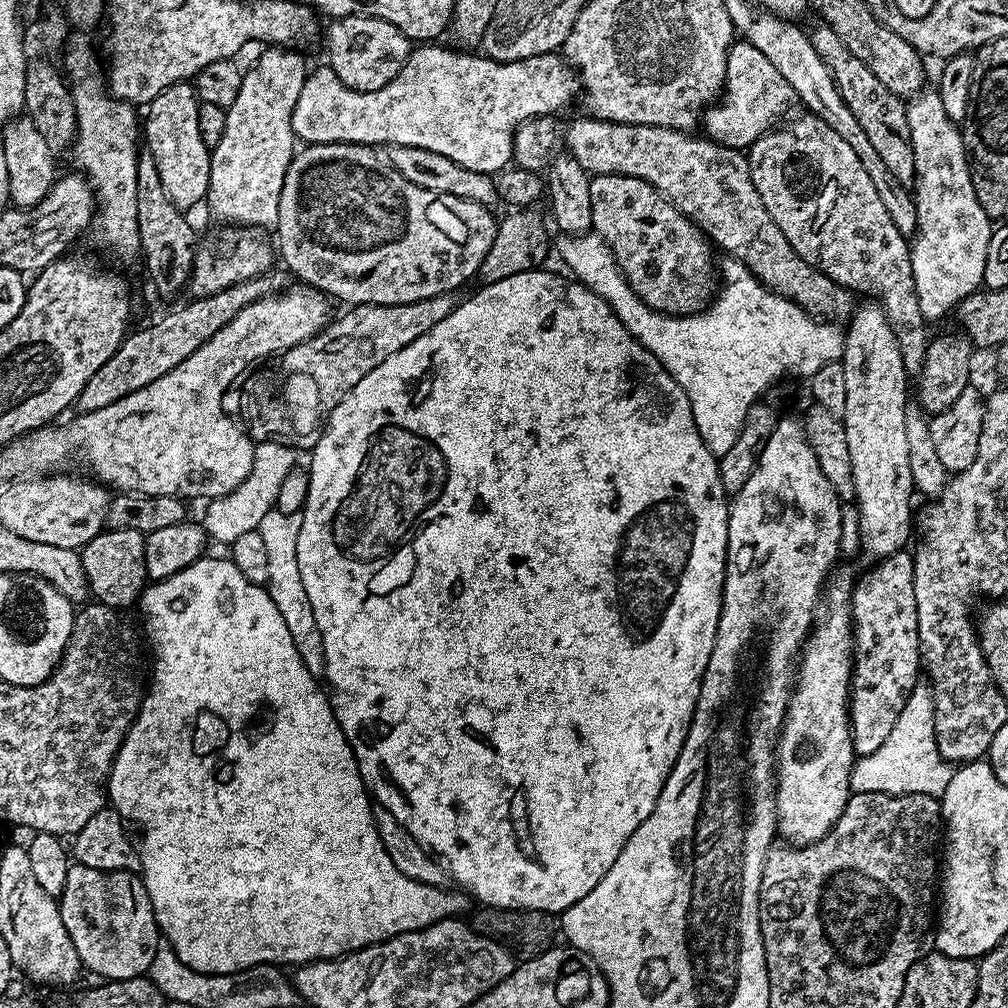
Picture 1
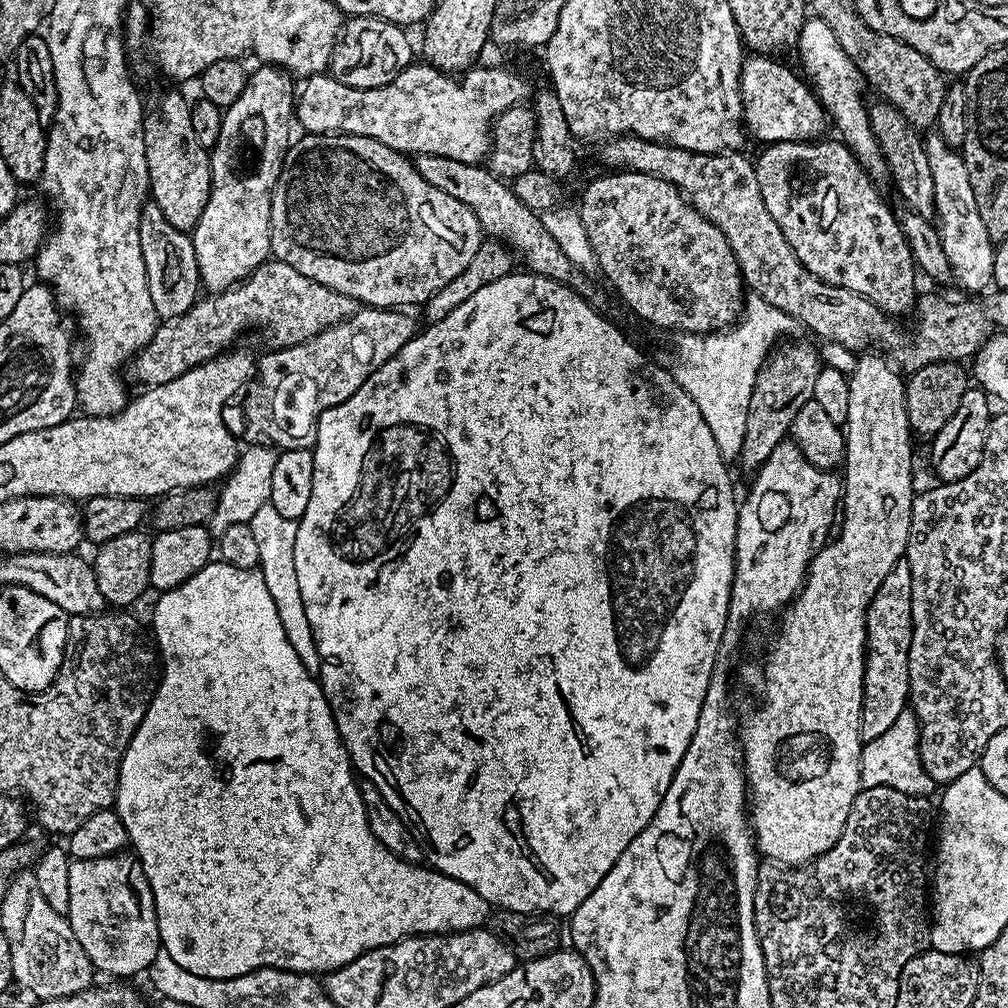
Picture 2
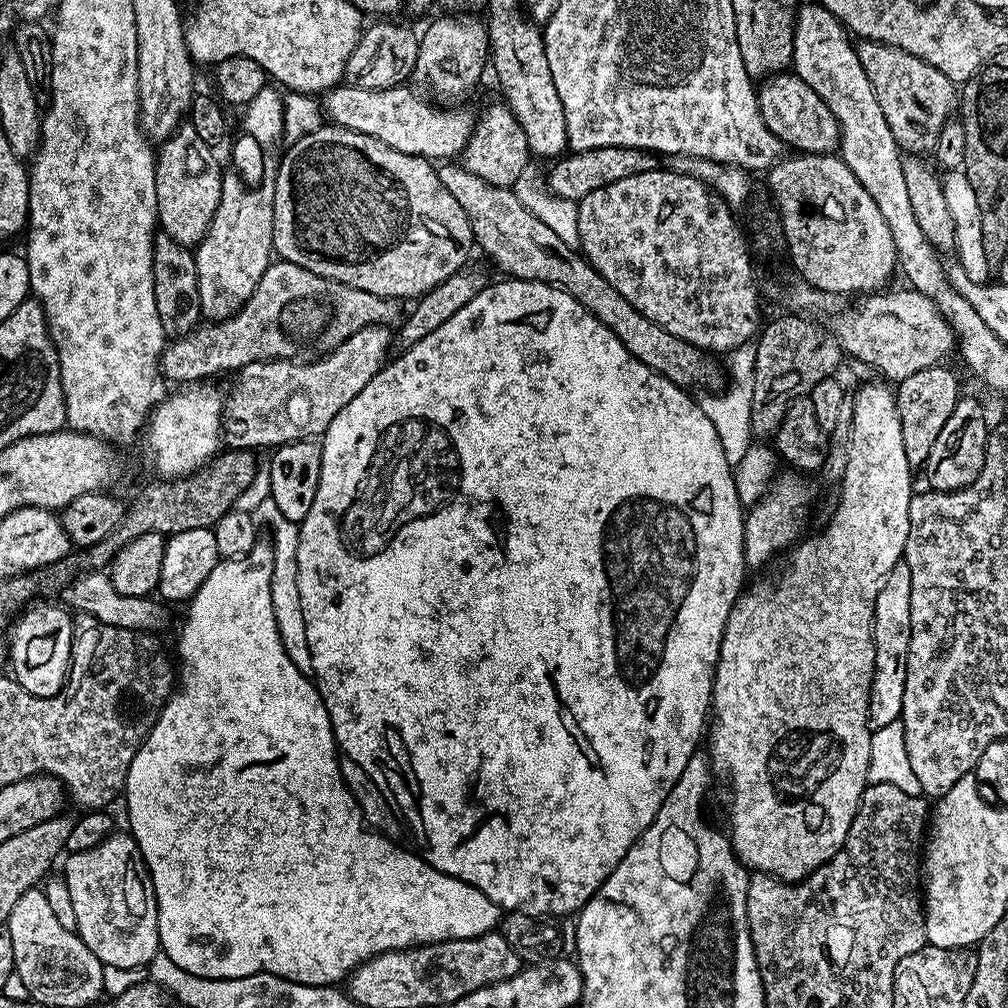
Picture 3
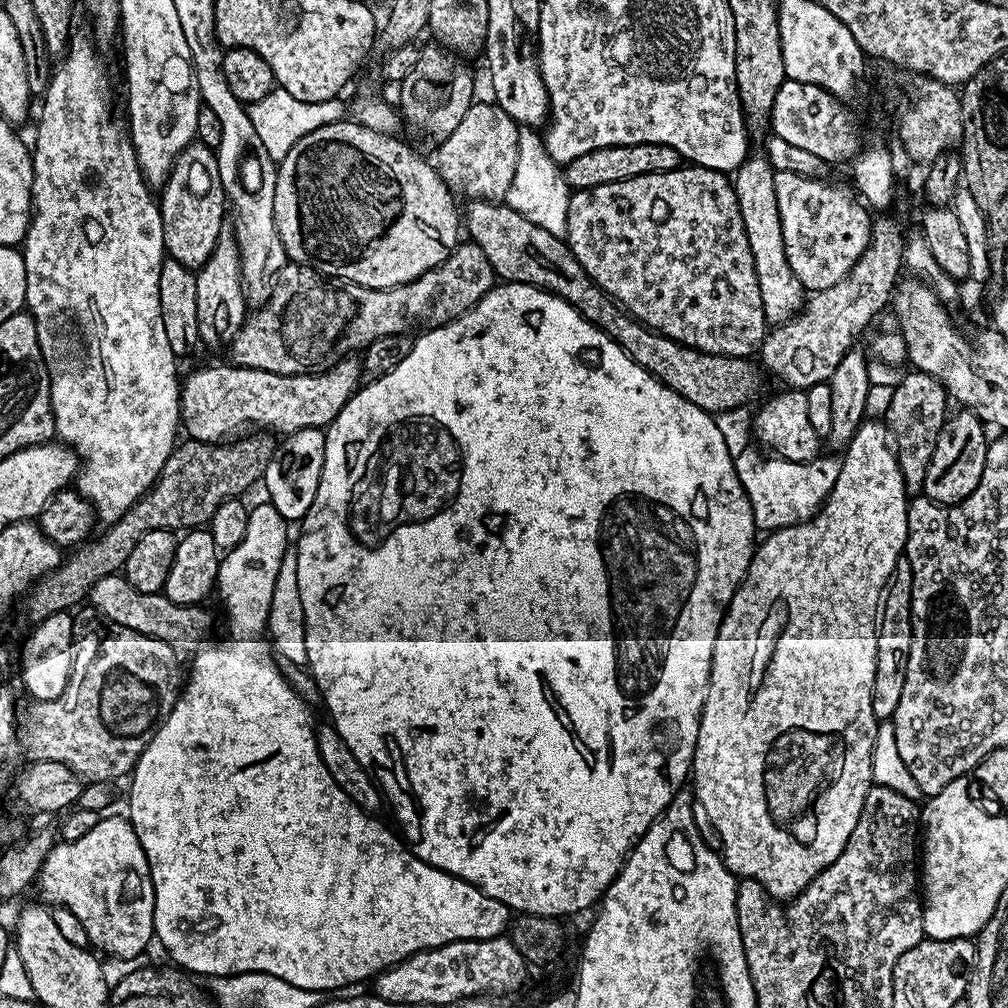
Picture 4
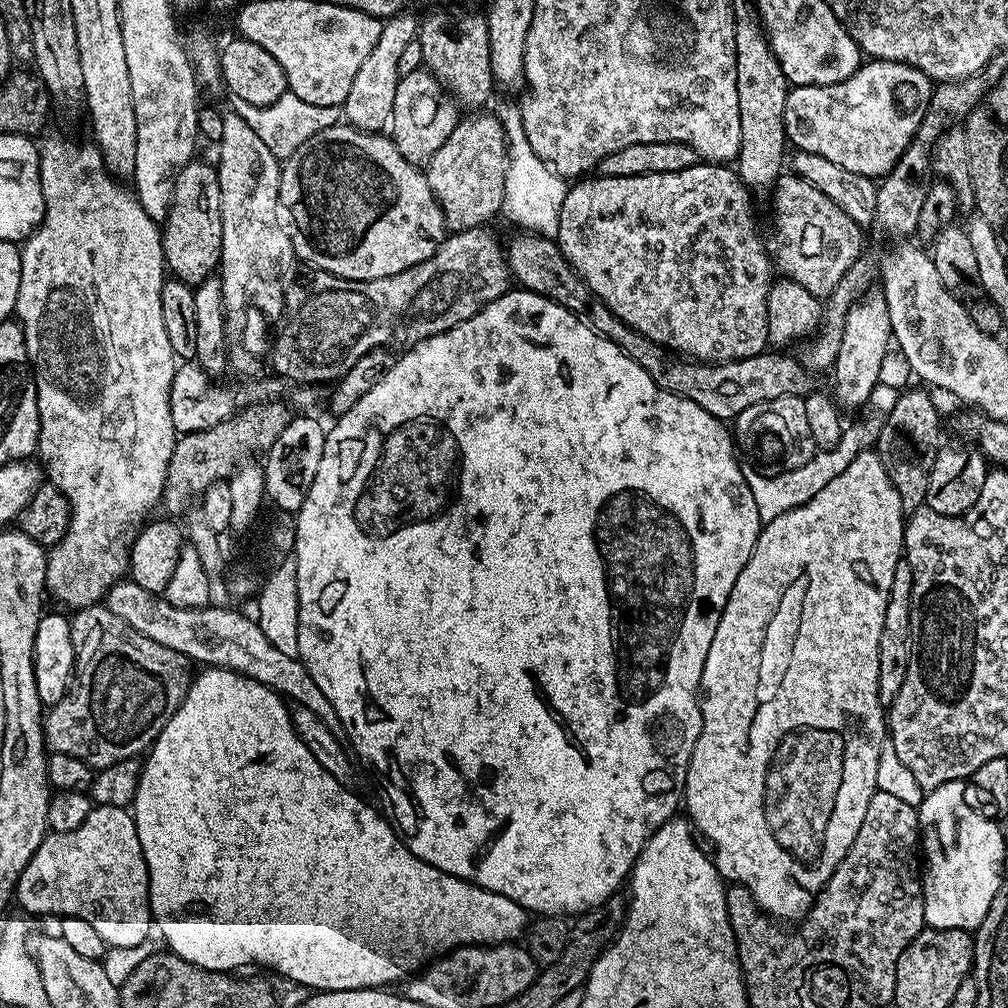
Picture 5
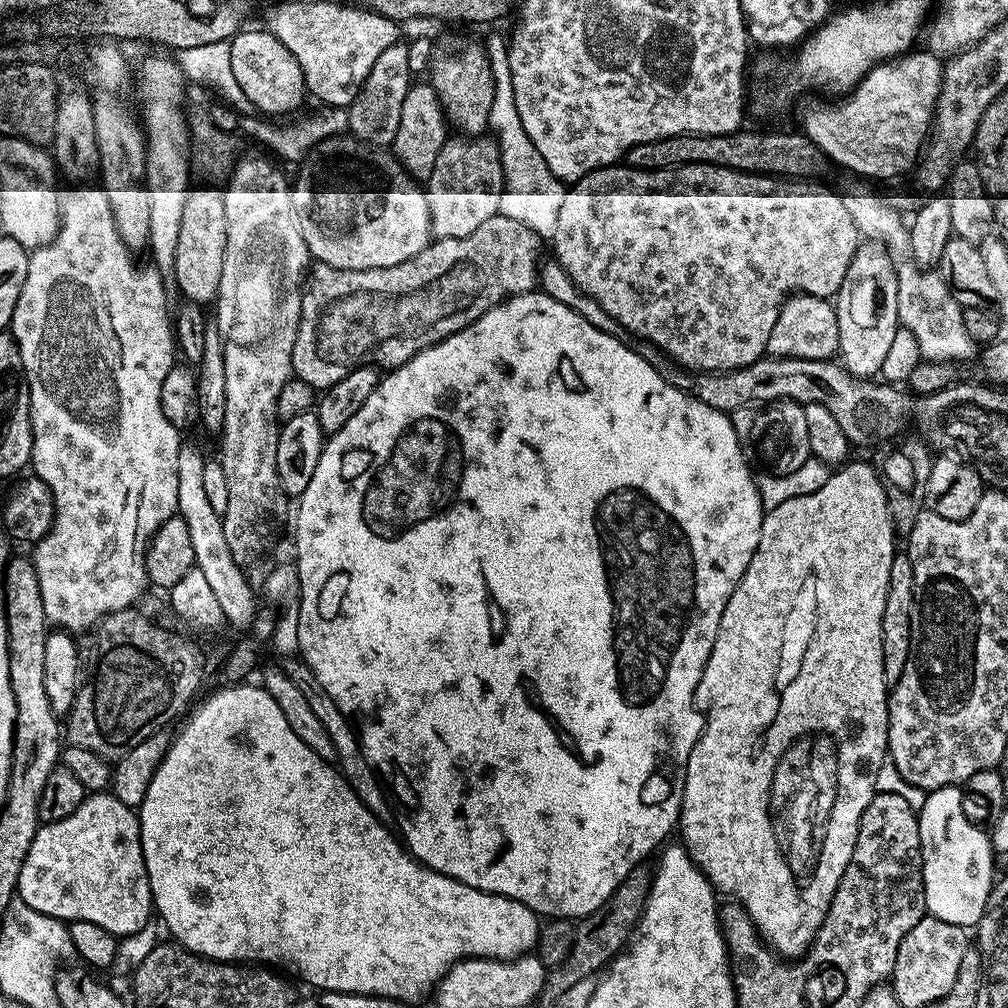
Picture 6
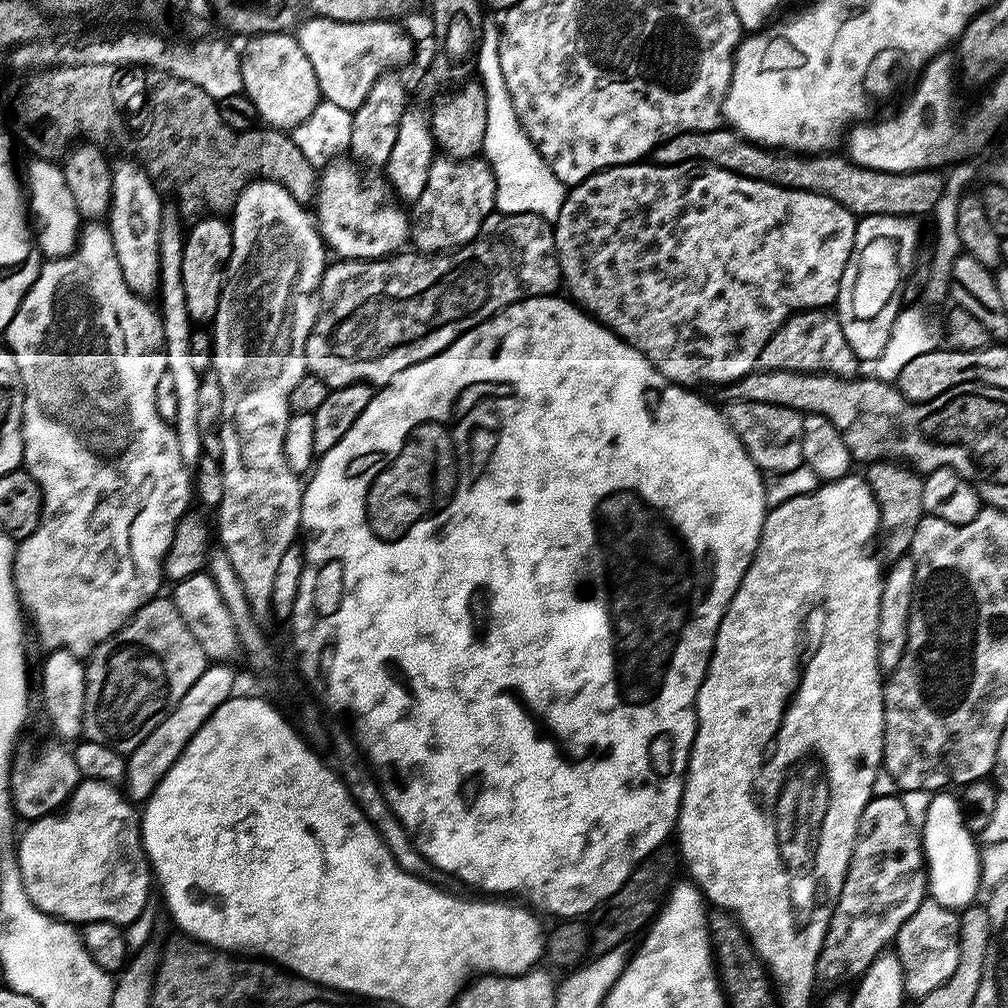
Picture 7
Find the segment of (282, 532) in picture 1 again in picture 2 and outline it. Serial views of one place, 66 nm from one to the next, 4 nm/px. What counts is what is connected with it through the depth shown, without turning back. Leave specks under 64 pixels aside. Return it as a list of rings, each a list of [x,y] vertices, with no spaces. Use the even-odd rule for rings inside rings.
[[[272,503],[262,506],[258,514],[248,523],[258,541],[260,562],[258,570],[263,573],[266,590],[270,590],[270,598],[274,598],[274,607],[278,610],[278,619],[282,621],[282,630],[286,630],[286,638],[290,638],[290,646],[294,646],[294,654],[302,658],[302,666],[314,677],[320,674],[320,655],[314,638],[314,630],[310,630],[310,622],[306,618],[306,606],[302,606],[302,590],[298,586],[298,573],[294,571],[294,541],[298,538],[298,523],[295,519],[280,514]]]

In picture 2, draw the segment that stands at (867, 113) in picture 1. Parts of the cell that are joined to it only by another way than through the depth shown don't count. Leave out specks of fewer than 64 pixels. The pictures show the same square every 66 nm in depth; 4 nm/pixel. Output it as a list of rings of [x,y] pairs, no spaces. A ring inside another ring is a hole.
[[[885,102],[867,105],[868,121],[874,130],[874,138],[884,156],[884,167],[887,175],[892,175],[904,204],[918,215],[931,217],[936,203],[934,202],[934,176],[930,174],[930,160],[926,158],[926,150],[921,137],[916,137],[913,125],[893,105]]]

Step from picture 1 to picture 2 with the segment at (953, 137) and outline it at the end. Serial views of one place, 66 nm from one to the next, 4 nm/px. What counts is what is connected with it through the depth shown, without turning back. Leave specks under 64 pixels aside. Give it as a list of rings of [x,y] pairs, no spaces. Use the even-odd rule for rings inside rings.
[[[938,134],[923,141],[926,158],[930,160],[930,174],[934,176],[934,216],[938,221],[942,250],[949,259],[951,275],[955,283],[965,288],[965,293],[976,294],[990,284],[990,269],[994,242],[986,234],[986,226],[978,215],[974,202],[974,190],[970,190],[970,174],[966,174],[963,155],[951,148]]]

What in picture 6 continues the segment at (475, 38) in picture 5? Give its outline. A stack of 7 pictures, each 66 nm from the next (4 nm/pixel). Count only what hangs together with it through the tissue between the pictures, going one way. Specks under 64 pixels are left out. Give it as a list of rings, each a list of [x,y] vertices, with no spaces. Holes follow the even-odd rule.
[[[444,36],[435,45],[430,65],[430,83],[440,99],[440,109],[444,111],[445,121],[457,128],[457,133],[468,138],[476,138],[481,135],[480,131],[488,128],[490,118],[490,106],[494,104],[494,76],[490,70],[488,53],[485,45],[468,36]]]

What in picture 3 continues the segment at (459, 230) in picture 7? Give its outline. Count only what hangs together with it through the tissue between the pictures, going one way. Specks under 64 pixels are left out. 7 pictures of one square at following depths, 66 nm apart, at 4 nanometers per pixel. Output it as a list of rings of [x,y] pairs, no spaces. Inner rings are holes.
[[[492,104],[481,116],[475,117],[468,145],[462,153],[463,166],[470,170],[470,174],[476,174],[478,178],[499,188],[512,188],[529,167],[528,160],[530,161],[530,153],[526,134],[507,104]]]

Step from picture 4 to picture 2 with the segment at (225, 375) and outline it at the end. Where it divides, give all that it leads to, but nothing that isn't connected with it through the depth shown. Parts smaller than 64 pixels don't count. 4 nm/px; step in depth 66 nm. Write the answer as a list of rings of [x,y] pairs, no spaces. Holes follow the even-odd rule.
[[[361,307],[349,320],[343,320],[333,328],[320,332],[306,343],[280,349],[265,351],[265,355],[256,362],[255,377],[245,389],[244,418],[246,430],[244,432],[249,445],[262,444],[280,450],[292,448],[308,448],[313,445],[311,434],[315,431],[319,413],[326,408],[333,408],[346,398],[350,398],[370,378],[370,374],[377,372],[406,342],[410,342],[418,331],[416,320],[404,310],[391,308]]]

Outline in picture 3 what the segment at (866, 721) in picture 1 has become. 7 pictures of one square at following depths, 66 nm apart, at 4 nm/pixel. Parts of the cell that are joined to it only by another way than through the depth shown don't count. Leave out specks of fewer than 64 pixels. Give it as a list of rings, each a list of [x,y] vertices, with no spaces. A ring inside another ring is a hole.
[[[903,558],[896,563],[894,570],[890,570],[882,590],[878,590],[872,637],[876,653],[868,703],[868,726],[875,730],[899,720],[902,694],[906,694],[906,666],[910,654],[910,566]]]

